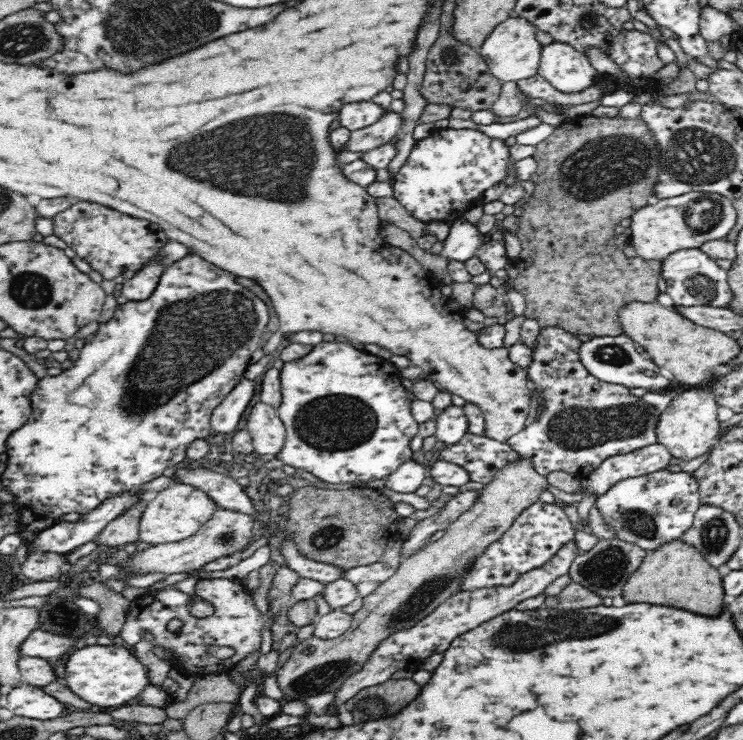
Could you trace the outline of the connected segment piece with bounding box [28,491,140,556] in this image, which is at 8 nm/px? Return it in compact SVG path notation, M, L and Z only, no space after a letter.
M134 491L128 492L127 494L122 494L122 496L116 496L116 498L108 498L104 500L96 510L88 512L81 516L80 520L74 522L70 520L62 520L54 526L44 529L36 534L35 539L29 545L29 554L32 552L37 552L37 554L46 554L46 552L51 552L52 554L69 555L78 550L80 546L90 542L92 539L96 539L97 536L102 532L102 529L114 518L120 516L126 509L129 509L133 502L136 502L140 496L135 497L133 495Z

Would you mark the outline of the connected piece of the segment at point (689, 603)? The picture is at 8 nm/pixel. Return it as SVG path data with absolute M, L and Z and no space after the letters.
M682 537L662 541L647 553L637 570L628 578L623 598L626 602L646 602L646 604L668 604L676 608L686 608L696 614L716 616L722 608L722 576L706 559L706 555L684 541Z

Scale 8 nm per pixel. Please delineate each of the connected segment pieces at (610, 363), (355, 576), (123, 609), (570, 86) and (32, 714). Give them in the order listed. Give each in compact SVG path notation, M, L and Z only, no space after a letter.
M626 334L620 336L596 336L582 342L578 351L584 369L602 382L620 384L626 388L647 388L663 392L670 388L671 378L645 354L638 353L634 341Z
M400 541L392 544L389 558L366 566L343 569L342 579L354 584L359 596L368 596L378 585L386 582L396 572L399 565L400 546Z
M102 583L79 587L76 594L92 599L99 604L96 614L97 625L110 638L118 640L132 602L115 592L111 592L111 590L107 590Z
M552 41L541 46L537 74L560 92L580 92L599 74L588 57L572 45Z
M20 684L4 697L4 706L14 716L31 719L53 719L62 714L64 705L53 696L46 694L40 687Z

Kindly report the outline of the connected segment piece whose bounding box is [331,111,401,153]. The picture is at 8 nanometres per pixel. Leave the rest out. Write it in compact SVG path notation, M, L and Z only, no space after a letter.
M388 111L380 117L378 122L370 126L350 131L350 138L346 144L339 147L332 146L333 152L366 152L382 144L393 142L401 123L399 114Z

